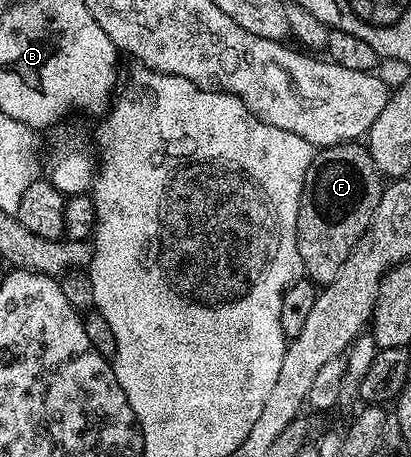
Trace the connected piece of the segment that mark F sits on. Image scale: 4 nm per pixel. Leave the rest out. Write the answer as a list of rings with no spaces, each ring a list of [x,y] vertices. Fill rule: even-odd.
[[[362,142],[336,144],[315,151],[304,178],[300,210],[296,218],[296,242],[303,273],[315,285],[325,286],[340,274],[348,254],[368,230],[372,214],[382,197],[384,177]]]

